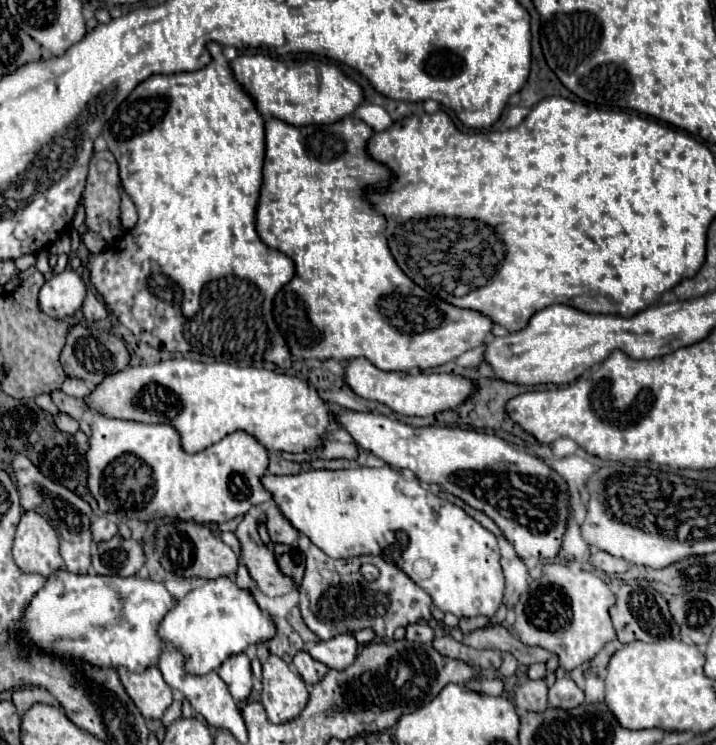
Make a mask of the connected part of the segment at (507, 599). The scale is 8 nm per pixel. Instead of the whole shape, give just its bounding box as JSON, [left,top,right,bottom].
[502,558,528,608]

